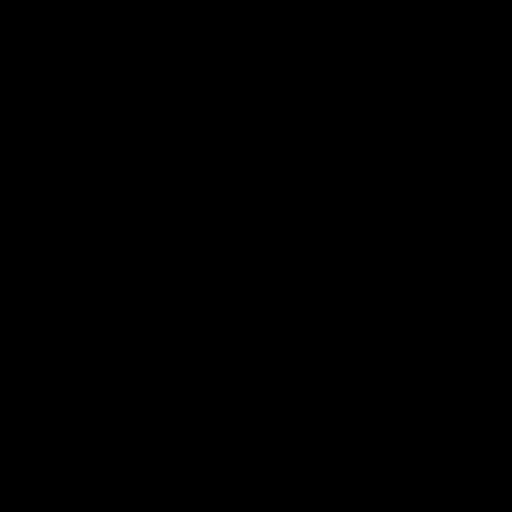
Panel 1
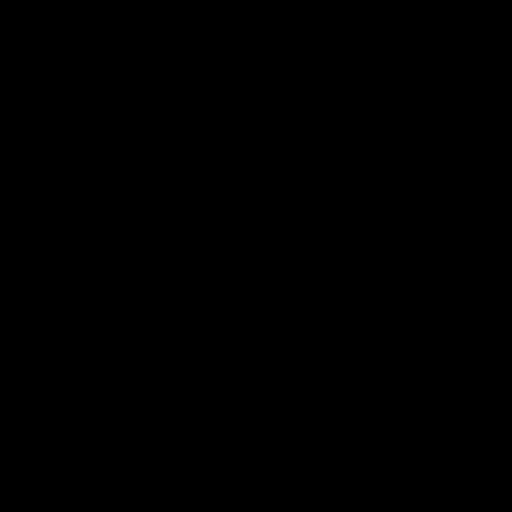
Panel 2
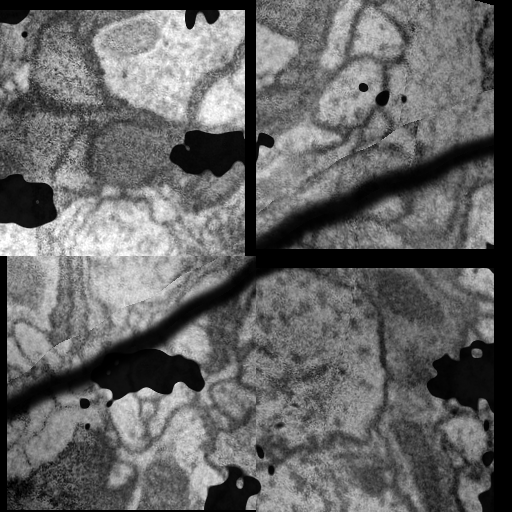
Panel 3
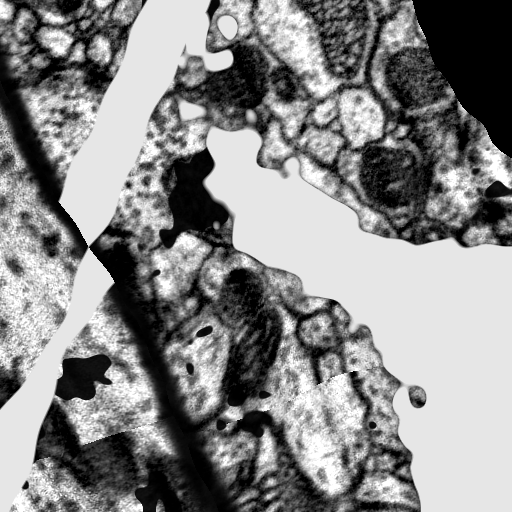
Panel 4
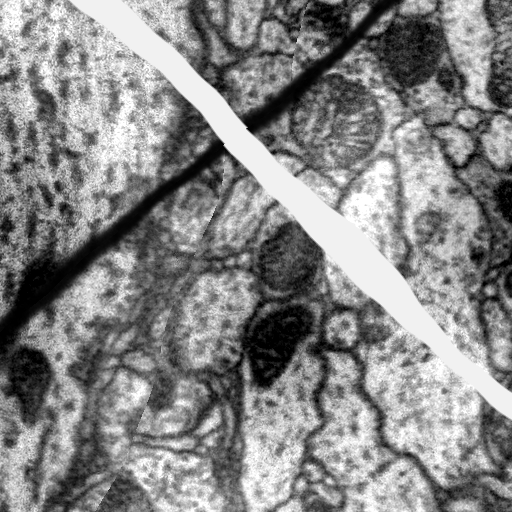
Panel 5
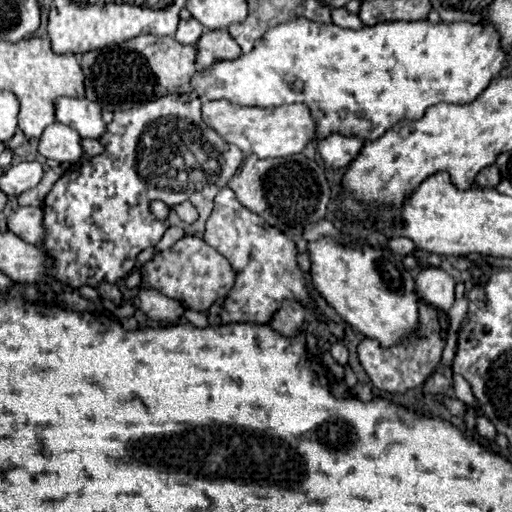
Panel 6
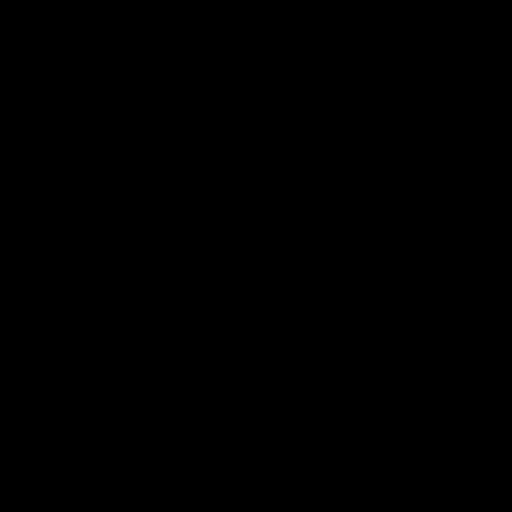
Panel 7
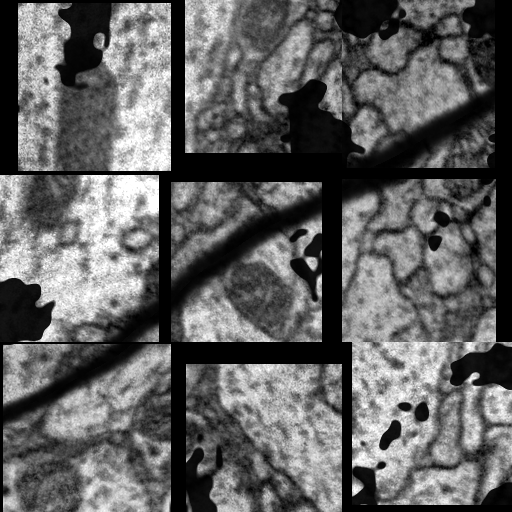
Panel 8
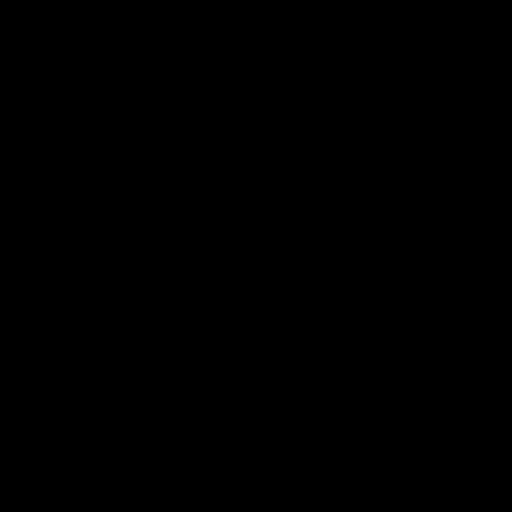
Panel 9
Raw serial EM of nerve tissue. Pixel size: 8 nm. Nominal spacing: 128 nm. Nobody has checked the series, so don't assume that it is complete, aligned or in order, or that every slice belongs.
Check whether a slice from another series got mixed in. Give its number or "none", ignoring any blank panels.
3

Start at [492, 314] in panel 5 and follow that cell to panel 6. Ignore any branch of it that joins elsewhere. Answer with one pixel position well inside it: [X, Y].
[373, 9]

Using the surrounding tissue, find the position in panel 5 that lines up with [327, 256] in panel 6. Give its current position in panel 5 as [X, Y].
[227, 300]

